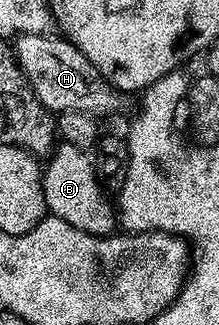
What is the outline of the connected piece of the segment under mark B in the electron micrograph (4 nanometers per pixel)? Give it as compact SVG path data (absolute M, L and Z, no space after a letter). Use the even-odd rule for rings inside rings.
M61 141L44 166L41 191L45 196L46 210L52 216L71 223L71 227L79 227L79 231L87 231L93 237L104 237L114 232L114 202L103 188L101 180L97 178L94 158L86 150Z

